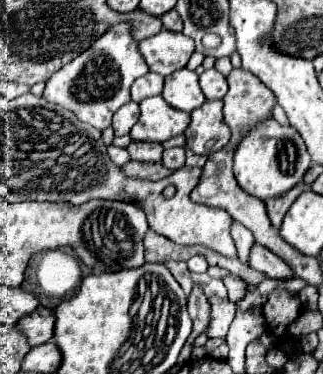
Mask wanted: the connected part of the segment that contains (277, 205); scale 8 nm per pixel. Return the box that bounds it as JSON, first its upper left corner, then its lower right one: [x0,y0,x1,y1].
[265,183,305,229]

